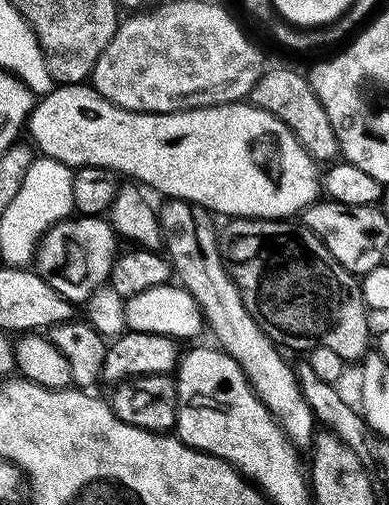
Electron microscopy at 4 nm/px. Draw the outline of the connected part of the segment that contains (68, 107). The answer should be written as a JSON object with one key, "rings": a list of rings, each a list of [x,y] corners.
{"rings":[[[76,82],[75,84],[71,84],[70,86],[62,86],[60,84],[54,85],[53,89],[49,91],[47,94],[42,94],[40,97],[36,99],[33,111],[29,113],[29,121],[27,123],[27,132],[29,130],[29,138],[28,141],[32,143],[35,147],[36,153],[38,155],[54,158],[56,161],[61,161],[62,164],[67,165],[72,168],[80,168],[83,166],[98,166],[99,168],[107,168],[108,170],[116,172],[118,175],[124,176],[125,178],[132,180],[134,183],[140,184],[142,187],[148,188],[150,186],[153,190],[158,190],[161,193],[161,196],[165,198],[182,198],[183,200],[187,200],[188,202],[194,202],[196,206],[204,206],[206,210],[212,212],[214,215],[220,216],[220,214],[229,214],[230,219],[235,218],[252,218],[254,220],[289,220],[294,216],[292,214],[300,215],[307,207],[312,206],[314,202],[318,201],[319,195],[323,190],[323,174],[319,169],[317,171],[317,166],[319,166],[318,159],[312,158],[308,152],[304,150],[301,146],[301,141],[294,136],[291,131],[287,128],[285,124],[281,120],[279,120],[275,115],[267,112],[263,108],[259,108],[258,106],[250,104],[248,101],[242,100],[239,102],[225,102],[222,106],[201,106],[198,110],[180,110],[179,112],[175,112],[174,114],[138,114],[135,110],[128,110],[127,108],[123,108],[122,106],[117,106],[113,102],[109,102],[106,98],[103,98],[97,90],[93,89],[92,85],[82,84]]]}

